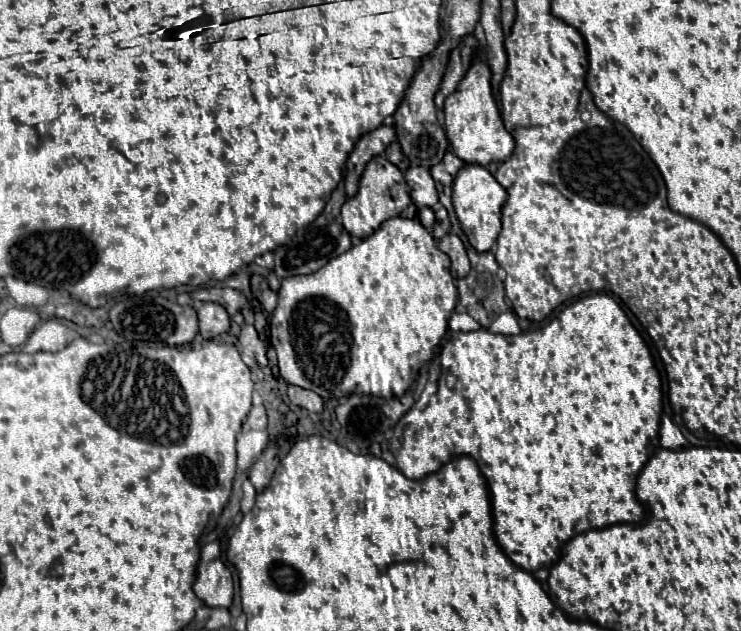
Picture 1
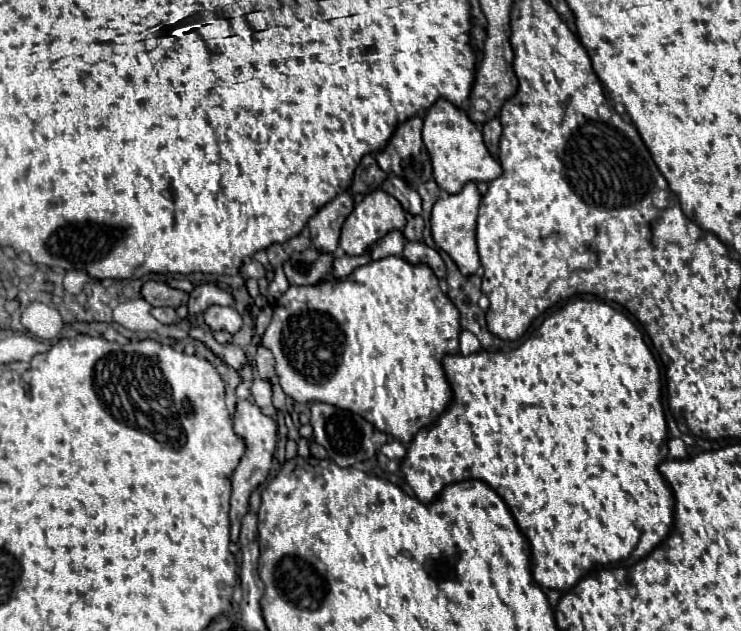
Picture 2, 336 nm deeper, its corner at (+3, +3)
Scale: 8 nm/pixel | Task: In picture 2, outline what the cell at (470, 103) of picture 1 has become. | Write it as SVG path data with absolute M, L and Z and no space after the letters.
M438 99L428 109L424 117L422 139L432 159L434 179L448 193L458 193L466 181L486 181L488 183L494 177L502 175L502 167L486 149L478 125L468 117L464 109L452 105L446 99Z

